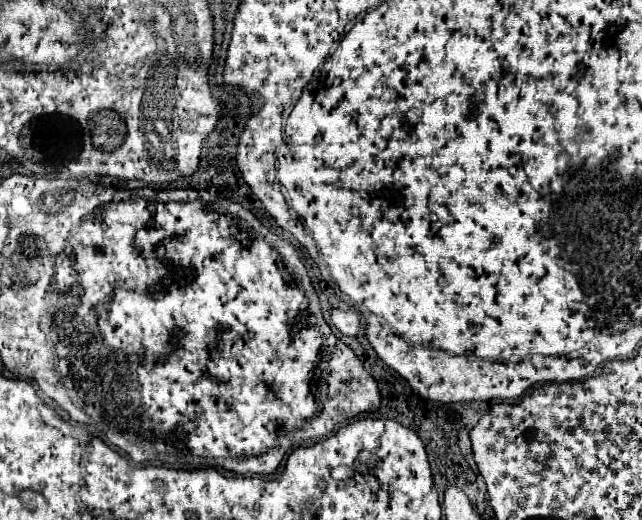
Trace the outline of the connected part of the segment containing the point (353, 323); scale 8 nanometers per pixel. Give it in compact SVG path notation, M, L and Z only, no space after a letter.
M331 309L331 323L333 323L343 335L357 335L359 317L357 317L353 311Z

